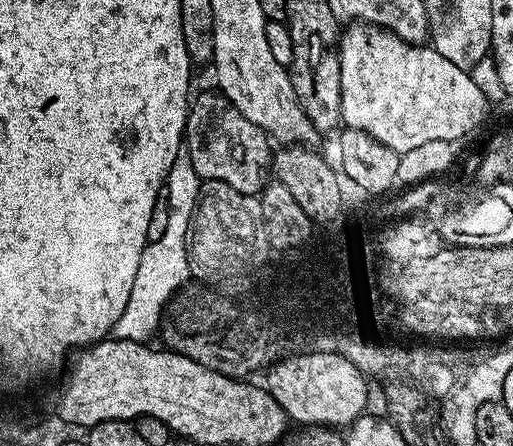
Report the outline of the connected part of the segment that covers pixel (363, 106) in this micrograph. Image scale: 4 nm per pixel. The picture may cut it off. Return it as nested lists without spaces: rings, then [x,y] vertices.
[[[353,22],[340,33],[339,47],[336,49],[341,63],[342,114],[345,128],[363,130],[375,142],[383,142],[397,153],[415,150],[422,142],[440,140],[460,141],[460,136],[473,132],[485,120],[491,102],[475,86],[472,75],[466,69],[447,62],[432,46],[409,44],[400,40],[394,32],[377,28],[374,24]]]

